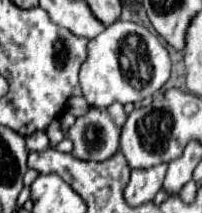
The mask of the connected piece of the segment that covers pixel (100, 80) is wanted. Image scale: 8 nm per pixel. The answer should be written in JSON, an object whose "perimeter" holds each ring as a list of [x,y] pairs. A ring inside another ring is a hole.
{"perimeter":[[[117,20],[107,26],[97,38],[89,44],[89,58],[81,68],[79,80],[83,96],[89,106],[105,108],[113,102],[141,102],[147,96],[153,96],[169,80],[171,58],[167,48],[159,42],[157,34],[149,32],[145,26],[135,22]]]}

